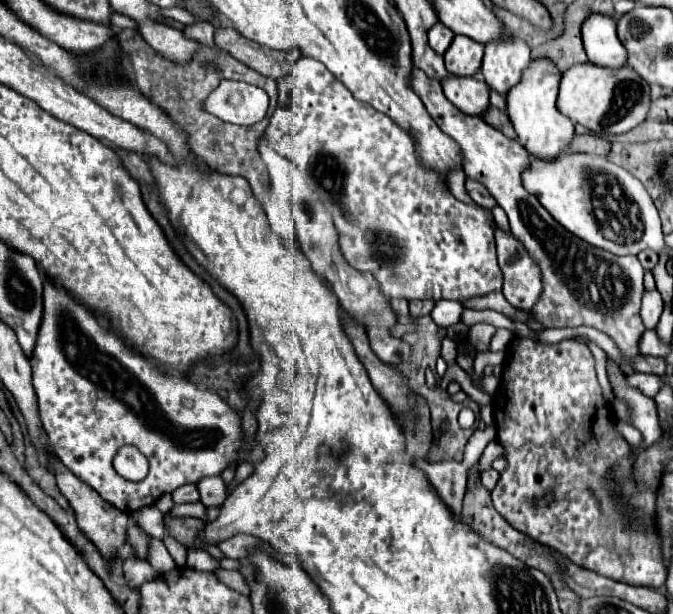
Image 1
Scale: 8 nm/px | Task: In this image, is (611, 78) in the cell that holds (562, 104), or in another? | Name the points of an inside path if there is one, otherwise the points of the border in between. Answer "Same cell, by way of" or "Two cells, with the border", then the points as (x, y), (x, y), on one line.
Same cell, by way of (588, 96)

